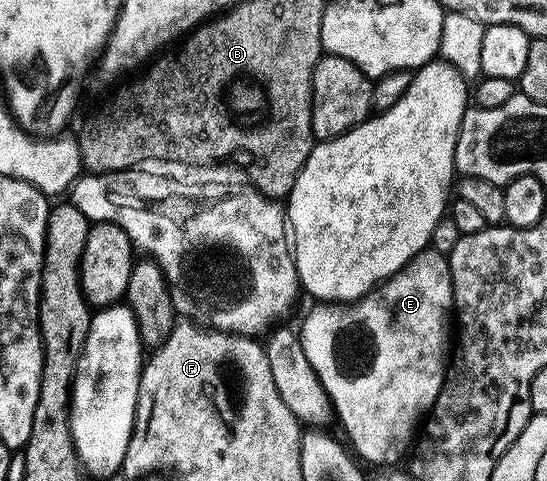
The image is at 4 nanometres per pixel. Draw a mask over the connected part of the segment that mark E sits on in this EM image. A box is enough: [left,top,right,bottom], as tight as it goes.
[300,247,454,465]

